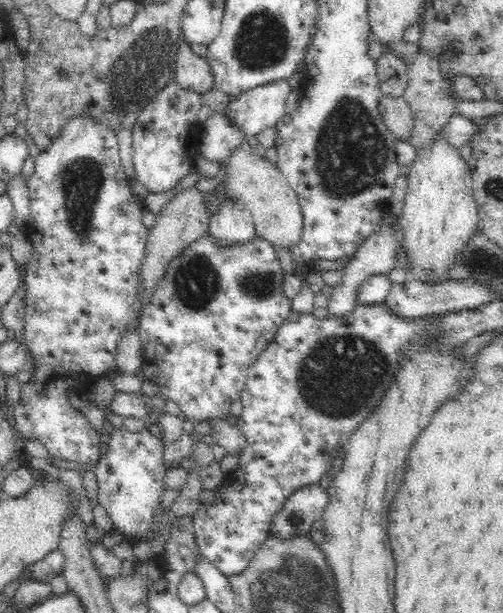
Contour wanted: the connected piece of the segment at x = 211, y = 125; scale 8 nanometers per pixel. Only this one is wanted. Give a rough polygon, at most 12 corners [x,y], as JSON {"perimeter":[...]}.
{"perimeter":[[215,112],[202,122],[199,152],[209,161],[229,157],[246,135]]}

